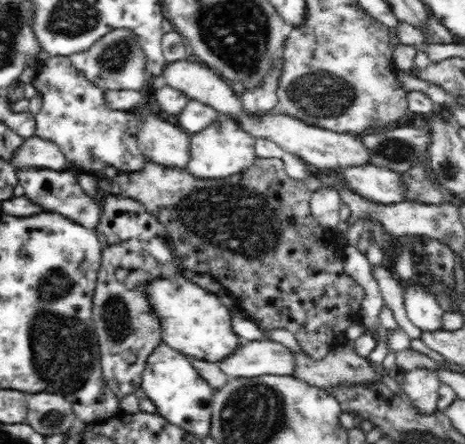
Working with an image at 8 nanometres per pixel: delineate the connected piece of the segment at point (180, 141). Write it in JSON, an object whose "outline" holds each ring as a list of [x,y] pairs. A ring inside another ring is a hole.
{"outline":[[[157,113],[145,117],[136,137],[149,161],[182,169],[189,162],[191,135],[171,119]]]}

